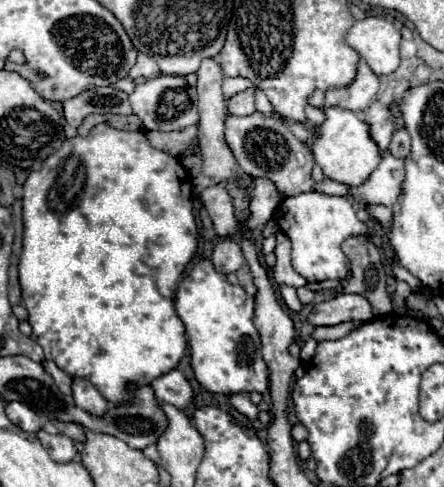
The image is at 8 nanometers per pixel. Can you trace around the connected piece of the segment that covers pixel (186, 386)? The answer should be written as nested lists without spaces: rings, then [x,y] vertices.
[[[171,370],[169,374],[153,380],[151,386],[157,392],[157,398],[161,402],[173,404],[179,410],[185,410],[195,402],[195,392],[193,392],[189,380],[179,370]]]

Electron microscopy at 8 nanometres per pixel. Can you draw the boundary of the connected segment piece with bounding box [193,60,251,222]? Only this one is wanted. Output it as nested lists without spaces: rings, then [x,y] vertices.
[[[203,60],[199,72],[197,72],[197,92],[199,92],[199,146],[203,150],[203,170],[199,176],[193,178],[193,186],[195,192],[199,192],[199,180],[203,180],[207,186],[213,184],[225,184],[231,198],[233,198],[233,208],[235,208],[235,216],[239,222],[249,220],[251,210],[249,210],[249,194],[247,190],[239,184],[239,166],[225,142],[225,118],[227,118],[227,100],[221,94],[221,82],[223,82],[223,72],[221,66],[217,64],[217,60]]]

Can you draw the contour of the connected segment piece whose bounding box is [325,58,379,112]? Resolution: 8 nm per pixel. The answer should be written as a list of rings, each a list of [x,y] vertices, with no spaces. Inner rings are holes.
[[[361,58],[357,68],[357,78],[349,88],[333,88],[325,92],[327,108],[343,108],[351,112],[365,112],[379,90],[379,76]]]

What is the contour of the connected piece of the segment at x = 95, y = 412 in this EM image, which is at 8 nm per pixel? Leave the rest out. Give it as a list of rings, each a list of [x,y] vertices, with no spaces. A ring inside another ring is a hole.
[[[73,380],[73,394],[75,404],[91,416],[103,416],[107,412],[107,400],[87,380]]]

